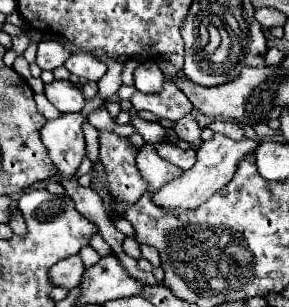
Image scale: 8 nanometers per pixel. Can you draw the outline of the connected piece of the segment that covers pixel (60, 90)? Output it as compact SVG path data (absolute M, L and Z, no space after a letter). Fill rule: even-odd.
M54 81L44 87L44 93L52 101L52 105L62 113L82 111L82 107L86 105L82 91L70 81Z

